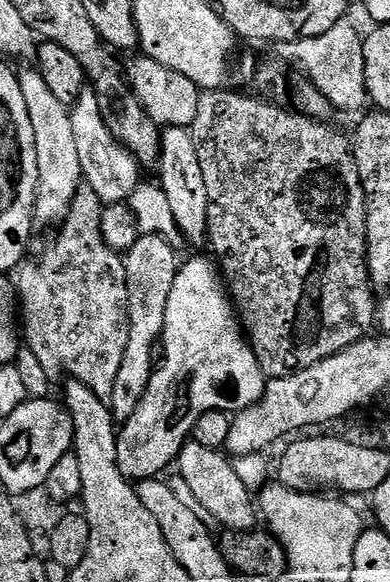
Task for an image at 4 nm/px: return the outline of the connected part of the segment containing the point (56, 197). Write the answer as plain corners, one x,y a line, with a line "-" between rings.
27,68
18,73
21,94
25,94
25,106
29,106
29,122
33,122
33,142
37,146
37,174
39,181
35,187
35,220
38,223
58,226
69,214
69,206
77,194
77,190
84,183
81,170
81,158
77,158
77,141
73,138
73,122
68,105
57,102
49,86
45,86
45,78
34,68

